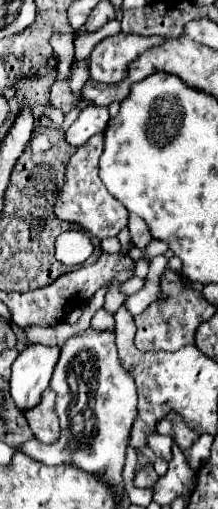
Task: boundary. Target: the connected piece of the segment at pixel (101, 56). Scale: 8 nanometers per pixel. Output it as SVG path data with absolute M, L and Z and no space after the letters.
M117 33L111 37L101 39L91 55L87 57L89 63L89 81L115 85L123 81L129 73L129 65L147 49L163 45L165 39L159 35L145 37L133 33Z

